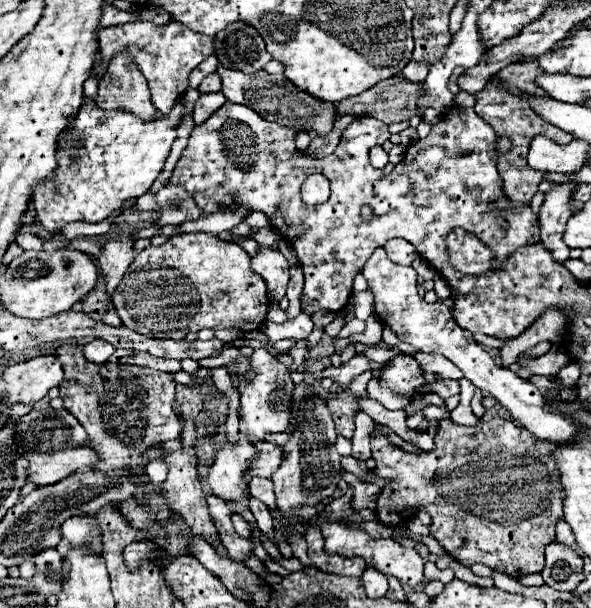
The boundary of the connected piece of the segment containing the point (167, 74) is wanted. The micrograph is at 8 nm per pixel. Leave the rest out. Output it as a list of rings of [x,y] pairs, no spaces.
[[[171,20],[165,26],[157,26],[153,22],[133,22],[123,26],[101,28],[97,32],[97,38],[99,38],[99,50],[103,54],[103,64],[97,68],[97,76],[99,78],[103,76],[115,52],[127,48],[133,54],[133,60],[139,66],[139,70],[145,74],[151,90],[151,102],[161,114],[167,114],[175,104],[175,100],[179,100],[187,92],[191,70],[197,64],[201,64],[207,56],[215,54],[215,36],[193,32],[185,24],[179,24],[177,20]]]

